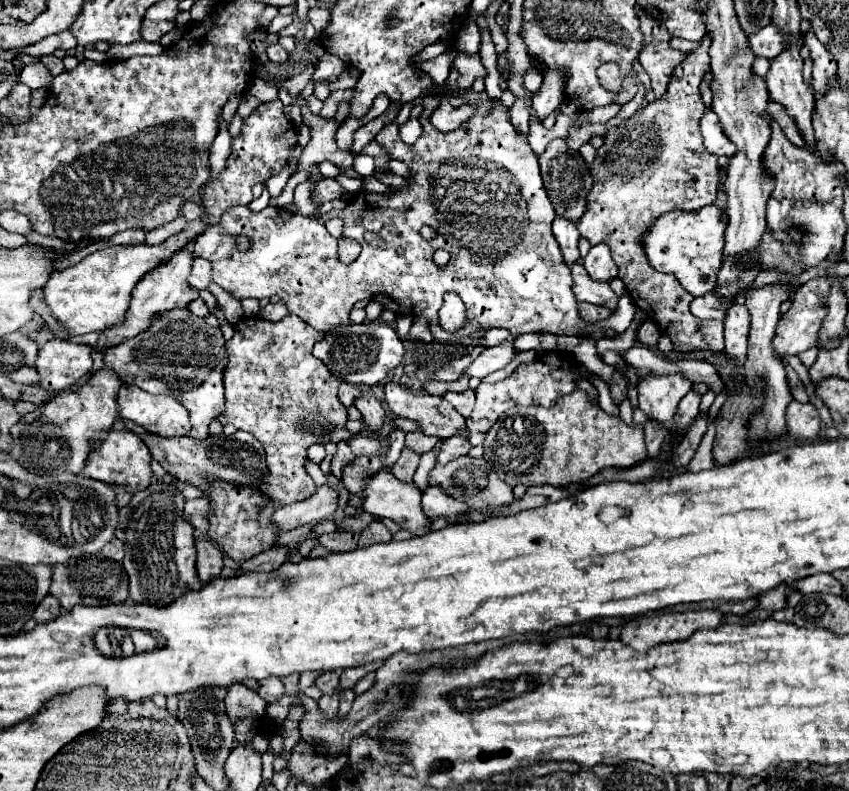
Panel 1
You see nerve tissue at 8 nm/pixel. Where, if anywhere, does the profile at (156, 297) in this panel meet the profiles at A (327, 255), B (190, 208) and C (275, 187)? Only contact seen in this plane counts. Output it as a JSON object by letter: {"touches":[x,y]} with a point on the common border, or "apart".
{"A":{"touches":[191,251]},"B":"apart","C":"apart"}

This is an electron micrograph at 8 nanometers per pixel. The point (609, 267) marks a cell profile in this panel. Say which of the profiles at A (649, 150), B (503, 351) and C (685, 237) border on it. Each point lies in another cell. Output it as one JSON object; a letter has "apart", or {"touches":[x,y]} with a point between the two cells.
{"A":{"touches":[610,249]},"B":"apart","C":"apart"}

